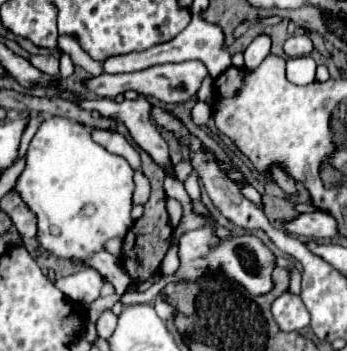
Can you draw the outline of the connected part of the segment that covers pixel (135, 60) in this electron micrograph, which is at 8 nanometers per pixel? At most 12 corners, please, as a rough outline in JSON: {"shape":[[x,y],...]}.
{"shape":[[193,16],[171,42],[103,62],[109,74],[201,60],[213,78],[231,66],[223,30]]}

